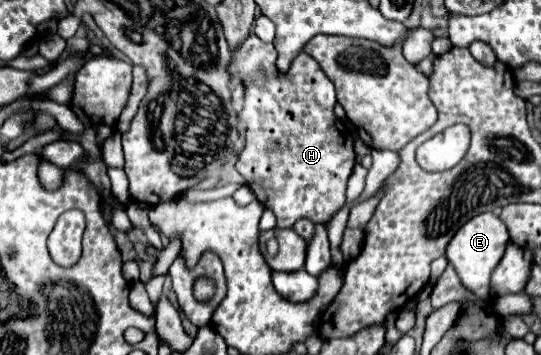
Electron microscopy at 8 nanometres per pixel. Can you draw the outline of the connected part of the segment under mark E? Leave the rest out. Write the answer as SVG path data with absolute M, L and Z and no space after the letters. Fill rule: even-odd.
M483 212L471 218L467 224L463 224L457 234L451 238L447 246L447 260L449 264L457 270L461 284L477 298L477 300L487 300L489 298L489 276L499 264L505 248L509 244L509 234L505 224L495 216L493 212Z

